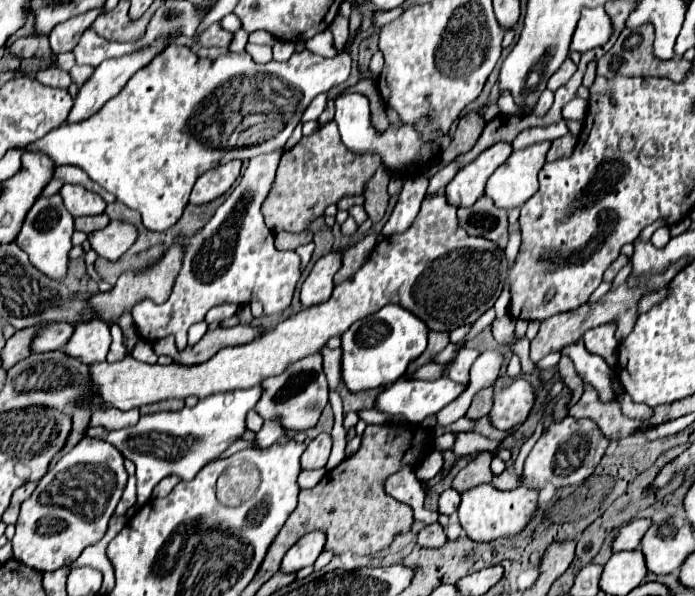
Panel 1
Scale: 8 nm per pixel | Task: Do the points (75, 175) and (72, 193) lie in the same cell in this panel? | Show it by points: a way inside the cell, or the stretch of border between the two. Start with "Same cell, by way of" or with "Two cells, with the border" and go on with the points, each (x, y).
Two cells, with the border (65, 183), (84, 186), (84, 188), (99, 194), (104, 199), (104, 202), (107, 203)

